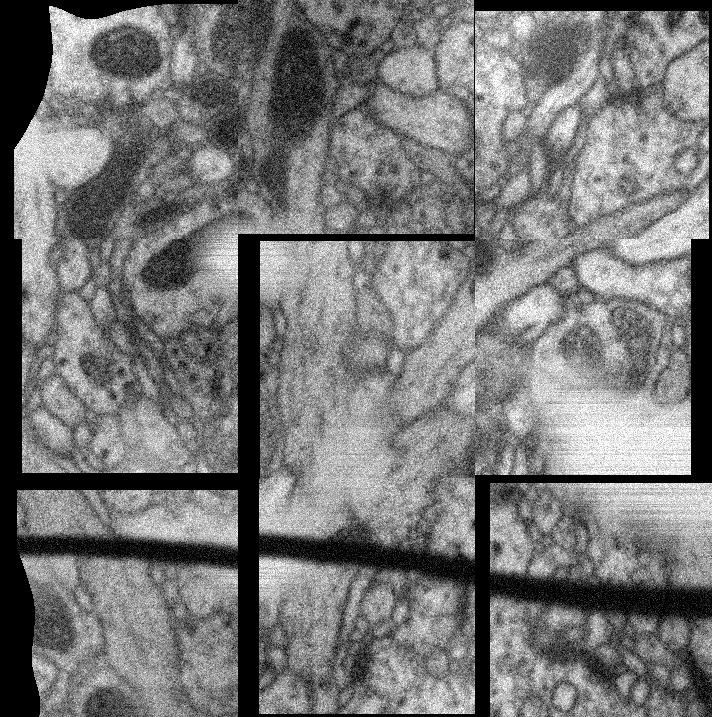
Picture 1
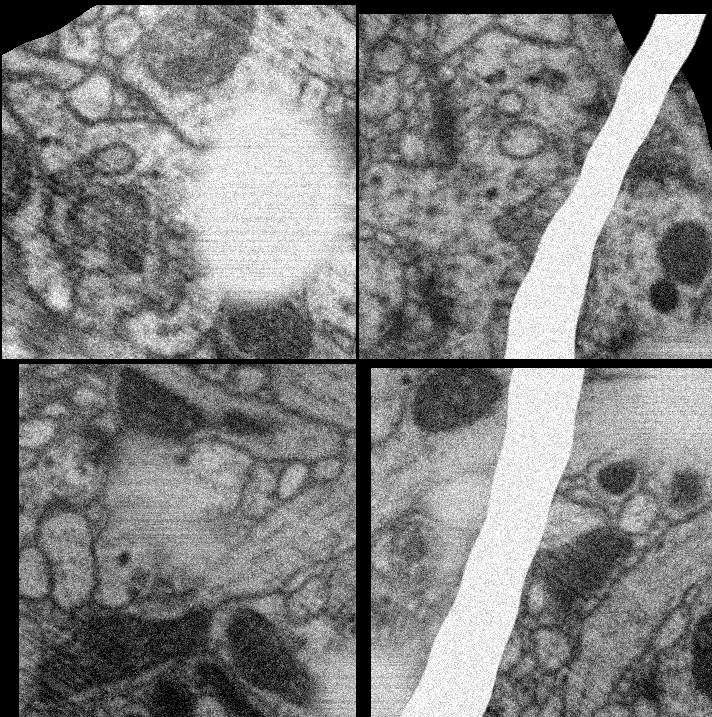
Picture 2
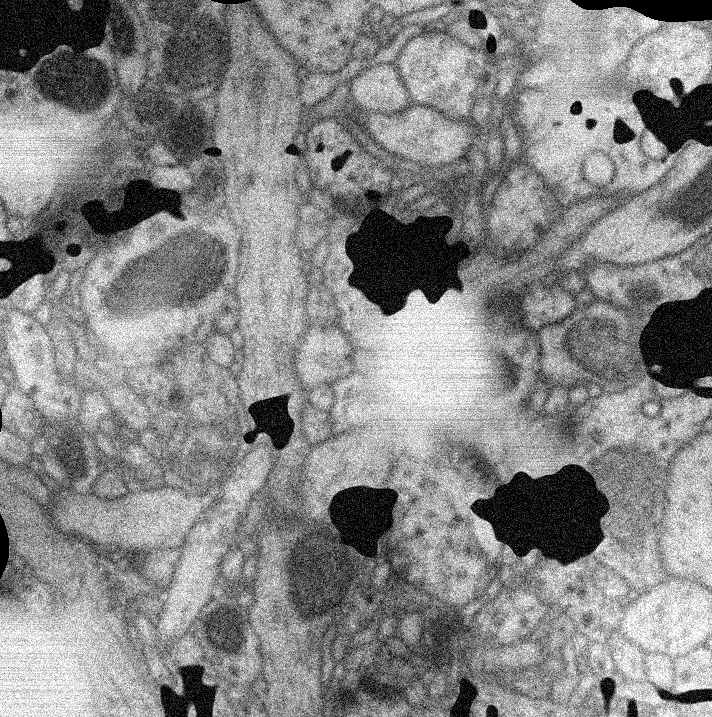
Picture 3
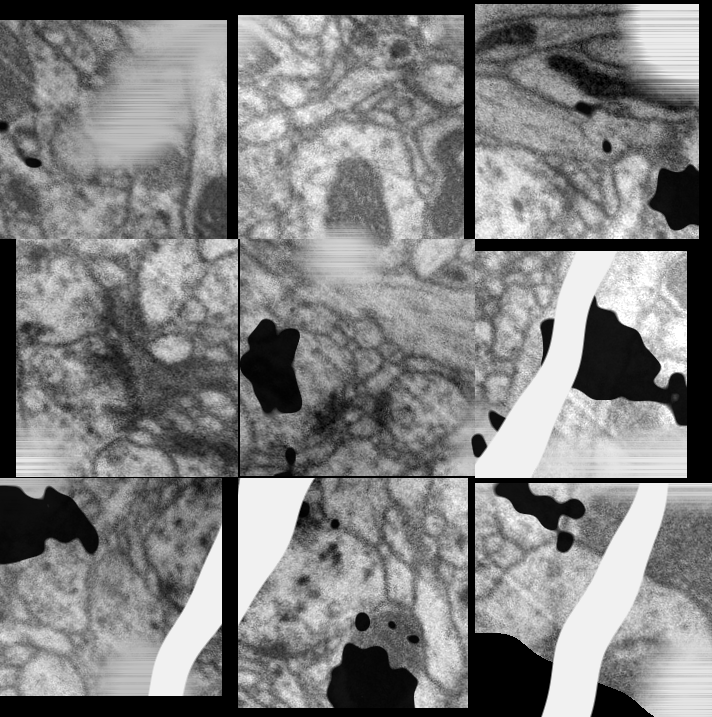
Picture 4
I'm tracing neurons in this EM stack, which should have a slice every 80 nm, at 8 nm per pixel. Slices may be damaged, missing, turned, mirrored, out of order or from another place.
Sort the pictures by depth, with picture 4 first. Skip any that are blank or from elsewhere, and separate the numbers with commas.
4, 3, 1, 2

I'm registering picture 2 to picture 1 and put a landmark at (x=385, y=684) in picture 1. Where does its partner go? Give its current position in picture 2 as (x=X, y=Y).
(x=616, y=309)

